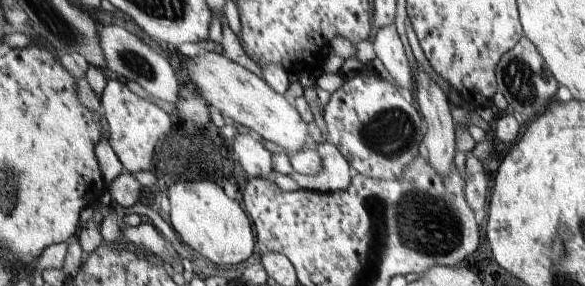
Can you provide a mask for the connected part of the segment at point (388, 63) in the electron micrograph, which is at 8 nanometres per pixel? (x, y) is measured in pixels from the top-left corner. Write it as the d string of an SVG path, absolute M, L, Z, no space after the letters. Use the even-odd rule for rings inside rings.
M395 25L379 29L373 45L376 57L381 59L387 73L393 77L393 81L401 89L414 93L415 78Z

